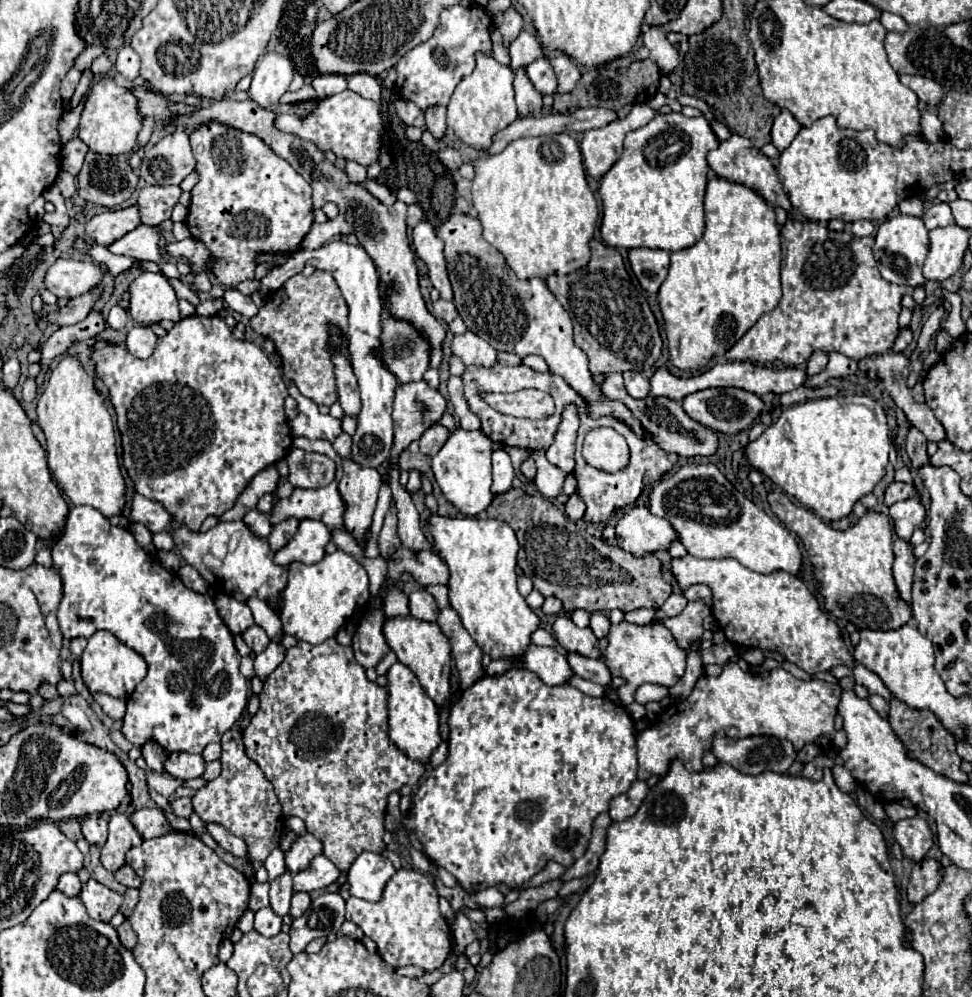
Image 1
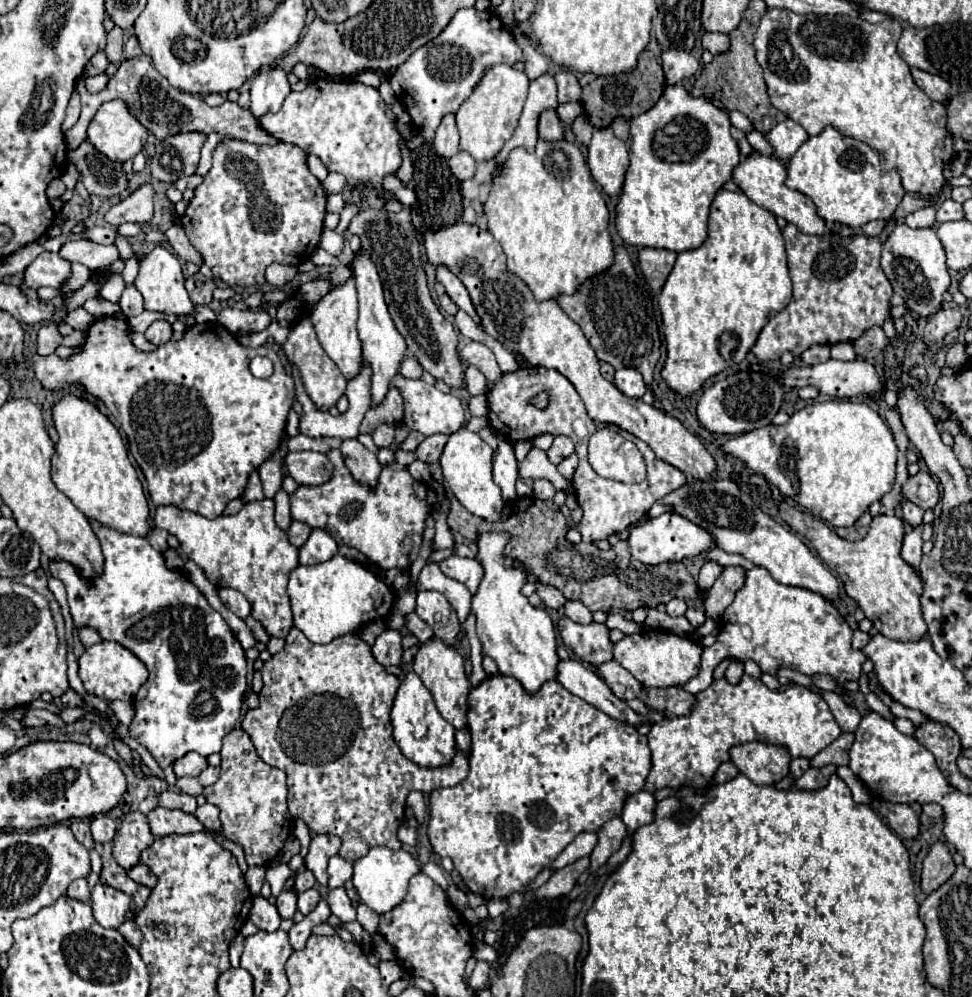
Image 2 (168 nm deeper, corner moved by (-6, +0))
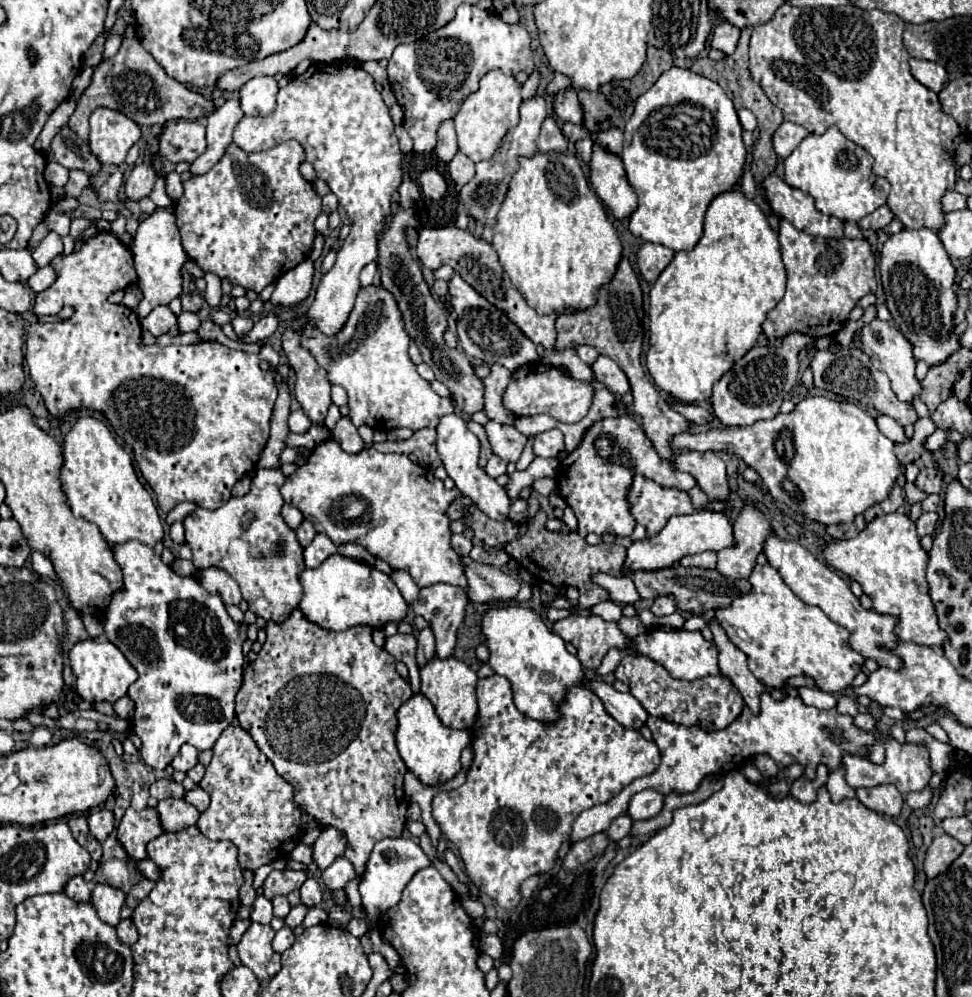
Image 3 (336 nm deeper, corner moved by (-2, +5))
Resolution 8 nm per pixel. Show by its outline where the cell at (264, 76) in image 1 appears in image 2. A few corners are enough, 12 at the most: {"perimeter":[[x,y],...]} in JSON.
{"perimeter":[[262,67],[250,85],[250,111],[276,113],[288,93],[288,73]]}

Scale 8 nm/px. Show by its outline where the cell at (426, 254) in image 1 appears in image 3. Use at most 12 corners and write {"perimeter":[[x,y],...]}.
{"perimeter":[[458,274],[458,342],[510,372],[538,360],[534,342]]}

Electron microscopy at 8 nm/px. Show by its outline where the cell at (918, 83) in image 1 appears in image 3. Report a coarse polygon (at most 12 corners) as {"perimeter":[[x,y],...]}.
{"perimeter":[[910,58],[912,76],[940,92],[948,82],[944,66]]}

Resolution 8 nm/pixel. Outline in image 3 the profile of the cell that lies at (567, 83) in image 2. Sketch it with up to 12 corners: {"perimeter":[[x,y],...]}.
{"perimeter":[[574,88],[554,96],[554,112],[562,122],[582,124],[582,106]]}

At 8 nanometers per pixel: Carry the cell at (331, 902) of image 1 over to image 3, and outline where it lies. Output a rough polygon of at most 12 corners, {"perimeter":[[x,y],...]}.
{"perimeter":[[288,926],[278,930],[272,948],[278,954],[294,944],[294,932]]}

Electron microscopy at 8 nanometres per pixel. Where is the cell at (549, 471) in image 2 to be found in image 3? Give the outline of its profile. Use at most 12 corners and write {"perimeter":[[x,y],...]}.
{"perimeter":[[486,422],[492,452],[516,462],[526,436],[514,426]]}

